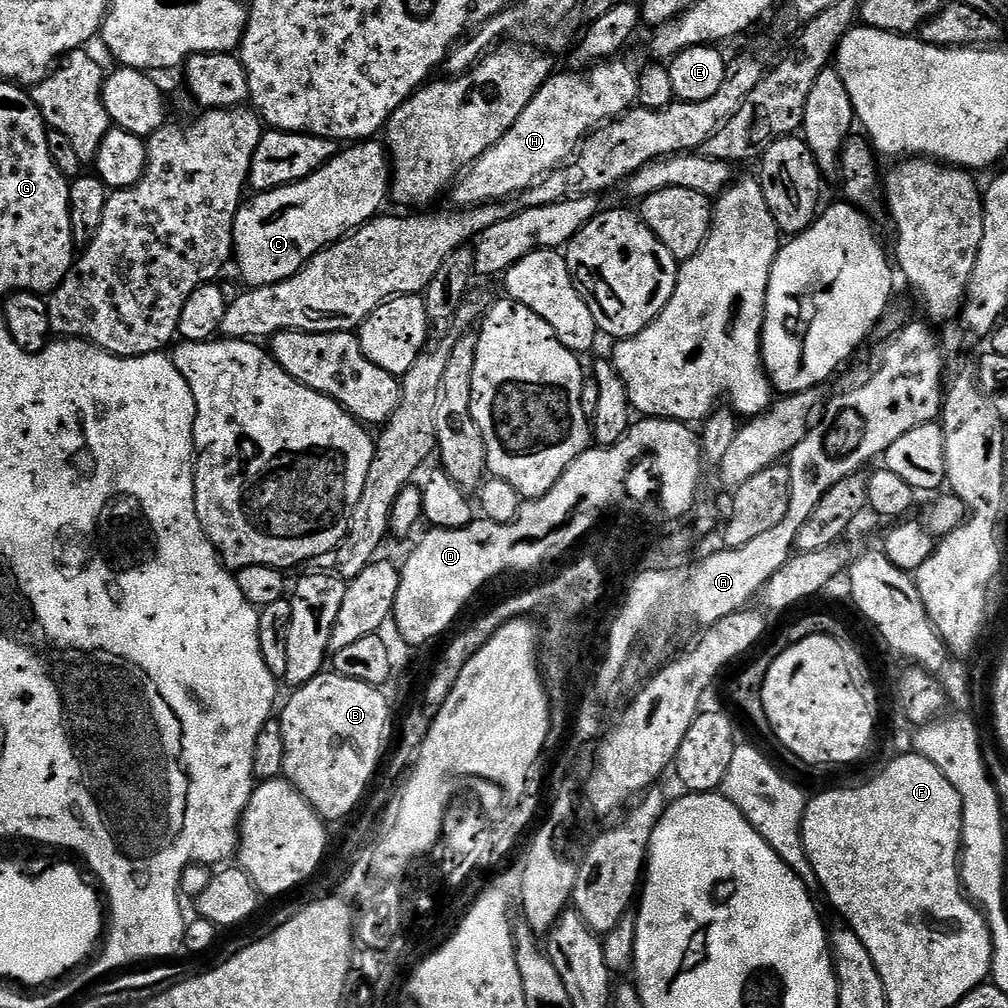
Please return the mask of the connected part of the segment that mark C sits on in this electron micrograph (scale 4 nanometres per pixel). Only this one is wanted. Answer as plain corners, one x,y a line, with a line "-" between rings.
379,139
362,140
353,143
345,150
337,151
336,157
326,166
322,166
314,174
302,178
293,184
275,188
269,192
255,193
247,202
241,203
236,212
232,227
232,250
234,265
240,271
249,289
270,286
274,282
282,282
300,271
305,262
314,258
324,248
355,232
357,228
367,224
369,220
381,215
380,208
390,196
390,157
387,147
379,144

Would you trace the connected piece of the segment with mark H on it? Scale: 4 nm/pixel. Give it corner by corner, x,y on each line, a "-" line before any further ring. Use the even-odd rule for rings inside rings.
620,59
598,63
583,75
553,74
542,90
534,94
530,106
522,110
518,122
514,122
503,138
486,150
486,154
479,156
472,167
459,177
458,183
451,189
457,205
475,206
517,197
531,184
565,163
589,132
624,115
633,107
637,103
640,76
626,61

